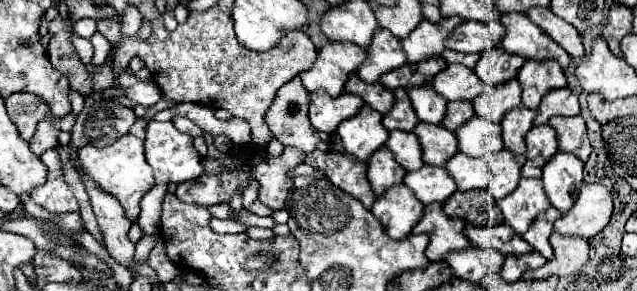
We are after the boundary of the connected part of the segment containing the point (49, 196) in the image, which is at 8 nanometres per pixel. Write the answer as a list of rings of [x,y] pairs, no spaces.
[[[47,150],[41,156],[41,162],[47,166],[47,182],[37,186],[31,192],[31,200],[39,206],[43,206],[49,214],[61,216],[69,212],[79,212],[79,202],[73,198],[71,188],[63,180],[63,166],[57,150]]]

